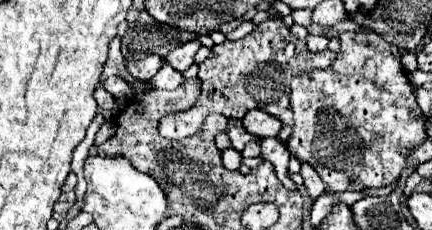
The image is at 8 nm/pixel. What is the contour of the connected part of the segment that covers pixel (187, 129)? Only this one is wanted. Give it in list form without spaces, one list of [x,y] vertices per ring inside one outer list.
[[[268,18],[256,24],[254,30],[244,38],[236,42],[224,42],[212,46],[210,56],[200,64],[198,70],[198,78],[202,80],[200,98],[190,110],[164,116],[160,122],[160,134],[168,140],[182,140],[186,136],[192,136],[202,126],[202,120],[212,112],[240,120],[246,114],[246,110],[252,108],[264,110],[280,118],[282,124],[294,126],[294,118],[290,110],[290,80],[296,74],[304,74],[314,68],[328,68],[334,58],[336,54],[330,50],[322,54],[308,52],[306,40],[294,38],[290,28],[280,18]]]

